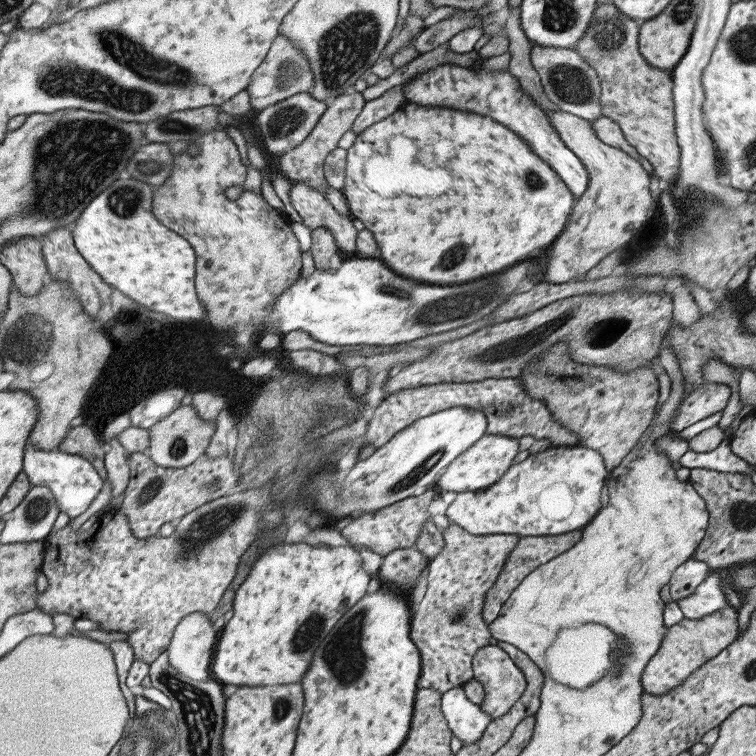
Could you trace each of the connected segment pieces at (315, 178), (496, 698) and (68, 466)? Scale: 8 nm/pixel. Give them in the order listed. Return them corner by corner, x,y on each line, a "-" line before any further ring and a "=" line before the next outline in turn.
357,91
346,92
336,97
334,103
327,107
318,124
303,140
303,143
280,156
279,172
289,179
292,184
303,182
326,196
329,184
324,174
325,158
332,150
339,147
338,143
342,135
352,128
353,122
362,112
365,104
366,100
362,97
362,93
=
486,645
476,651
473,658
473,678
483,684
485,699
480,706
491,716
491,720
507,713
527,687
525,674
498,645
=
30,442
25,446
23,471
32,485
47,486
53,492
60,512
66,512
71,519
80,516
105,485
95,466
83,456
59,449
45,451

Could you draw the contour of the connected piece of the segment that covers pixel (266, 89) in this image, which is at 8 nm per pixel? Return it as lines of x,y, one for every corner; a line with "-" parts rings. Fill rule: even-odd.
278,35
263,63
253,72
251,83
247,86
250,102
256,111
286,100
298,93
308,92
314,86
314,75
309,67
308,57
287,37

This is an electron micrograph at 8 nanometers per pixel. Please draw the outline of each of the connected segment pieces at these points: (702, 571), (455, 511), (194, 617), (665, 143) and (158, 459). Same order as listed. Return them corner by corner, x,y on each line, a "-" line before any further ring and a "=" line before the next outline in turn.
692,558
678,566
669,580
673,600
678,602
690,596
710,572
712,569
708,564
=
552,446
535,452
518,464
513,464
488,488
474,492
461,492
456,499
445,506
445,514
450,522
460,525
473,535
511,534
520,537
558,535
583,529
602,507
601,492
608,485
609,469
603,456
593,448
=
191,612
177,622
170,644
167,648
169,663
179,672
195,681
207,681
210,679
211,661
214,646
216,646
219,633
214,631
211,620
205,612
=
613,1
600,3
594,9
592,20
578,41
575,50
596,70
601,85
601,116
608,116
620,126
628,144
636,148
653,166
659,180
674,182
680,170
680,147
675,133
675,104
673,101
673,80
667,71
654,68
639,51
639,28
641,21
626,16
=
180,405
163,419
149,429
150,446
146,453
154,463
164,468
182,468
204,457
216,433
216,422
204,422
192,405

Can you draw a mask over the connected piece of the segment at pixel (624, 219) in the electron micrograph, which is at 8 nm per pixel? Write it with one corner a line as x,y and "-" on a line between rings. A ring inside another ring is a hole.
545,110
545,113
550,117
564,144
582,161
589,176
588,186
584,194
576,198
564,230
556,238
556,242
552,244
554,252
552,252
552,258
549,262
550,268
548,270
546,268
546,272
544,272
546,281
550,282
550,284
560,285
580,279
585,272
592,270
608,254
612,254
614,250
626,245
643,224
654,217
652,214
656,212
658,202
652,198
650,176
642,167
640,161
636,161
625,151
600,141
592,130
590,120
570,114
564,110

